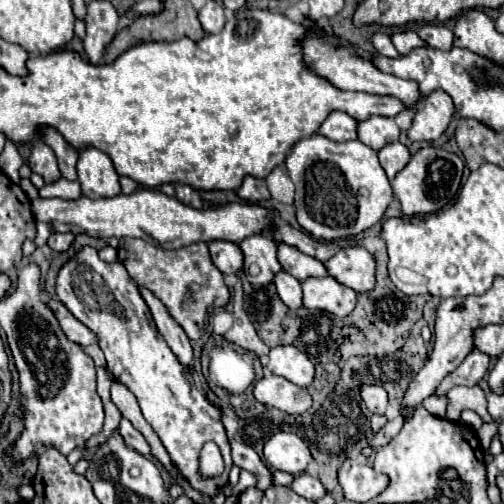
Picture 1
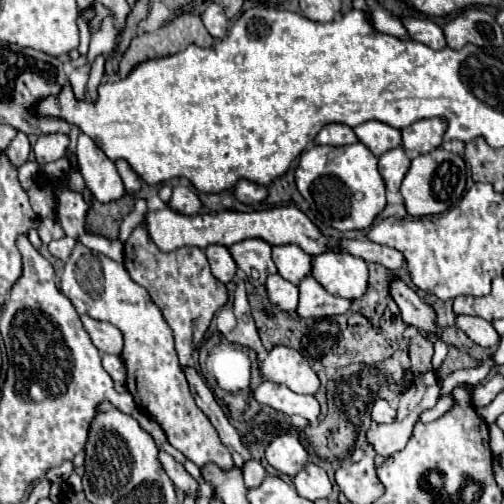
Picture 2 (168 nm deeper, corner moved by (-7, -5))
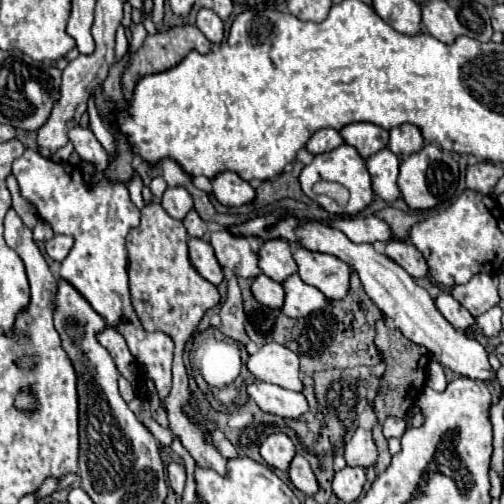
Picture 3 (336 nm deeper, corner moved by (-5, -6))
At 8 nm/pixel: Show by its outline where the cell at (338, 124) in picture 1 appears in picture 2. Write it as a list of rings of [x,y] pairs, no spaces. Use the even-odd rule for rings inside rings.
[[[327,124],[315,138],[315,144],[329,144],[329,146],[345,146],[355,142],[357,136],[353,128],[349,128],[347,124]]]

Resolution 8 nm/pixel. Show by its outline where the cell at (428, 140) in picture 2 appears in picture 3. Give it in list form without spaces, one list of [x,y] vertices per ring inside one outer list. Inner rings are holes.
[[[403,123],[403,125],[397,125],[397,127],[393,127],[389,131],[387,147],[399,159],[405,159],[405,157],[409,157],[411,153],[415,153],[415,151],[419,151],[423,147],[423,135],[415,125]]]

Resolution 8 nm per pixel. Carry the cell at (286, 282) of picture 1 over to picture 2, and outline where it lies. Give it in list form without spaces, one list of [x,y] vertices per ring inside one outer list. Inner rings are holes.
[[[273,274],[273,276],[267,278],[265,286],[267,286],[267,296],[275,306],[279,306],[285,312],[295,312],[297,310],[299,288],[295,284],[287,282],[279,274]]]

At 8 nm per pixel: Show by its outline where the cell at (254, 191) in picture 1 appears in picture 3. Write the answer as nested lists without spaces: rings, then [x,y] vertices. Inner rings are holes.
[[[223,171],[211,179],[213,195],[221,205],[239,207],[255,197],[255,189],[233,171]]]

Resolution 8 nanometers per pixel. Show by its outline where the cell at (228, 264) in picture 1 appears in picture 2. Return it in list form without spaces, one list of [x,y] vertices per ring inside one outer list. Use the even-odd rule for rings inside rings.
[[[207,246],[205,248],[205,254],[209,258],[209,264],[211,264],[211,272],[217,280],[221,280],[223,284],[231,282],[235,272],[237,272],[237,266],[235,266],[235,260],[231,258],[231,252],[229,248],[225,246]]]

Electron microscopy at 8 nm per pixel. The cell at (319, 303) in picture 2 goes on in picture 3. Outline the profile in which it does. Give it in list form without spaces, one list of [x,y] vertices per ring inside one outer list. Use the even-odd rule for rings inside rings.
[[[289,275],[289,279],[285,279],[281,285],[285,291],[285,303],[281,311],[285,311],[289,317],[307,317],[311,311],[323,309],[327,305],[327,297],[319,289],[305,285],[299,275]]]

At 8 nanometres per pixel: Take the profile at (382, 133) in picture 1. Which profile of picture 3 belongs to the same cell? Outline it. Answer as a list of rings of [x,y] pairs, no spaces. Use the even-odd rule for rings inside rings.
[[[351,123],[351,125],[345,125],[339,135],[343,137],[343,141],[351,147],[357,149],[357,153],[367,159],[371,157],[373,153],[381,151],[387,147],[387,141],[389,141],[389,133],[373,123]]]

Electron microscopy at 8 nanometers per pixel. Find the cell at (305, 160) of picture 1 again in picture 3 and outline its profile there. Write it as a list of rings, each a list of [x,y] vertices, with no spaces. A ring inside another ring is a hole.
[[[341,145],[341,147],[333,149],[333,151],[327,151],[327,153],[315,155],[315,157],[313,157],[313,161],[311,161],[303,171],[301,171],[299,181],[301,181],[301,189],[303,189],[303,193],[305,193],[307,197],[311,197],[313,201],[317,201],[325,211],[329,211],[329,213],[333,213],[333,215],[345,215],[345,217],[349,217],[349,215],[357,215],[357,213],[359,213],[361,209],[365,209],[365,207],[371,203],[371,199],[373,199],[371,177],[369,177],[369,173],[367,173],[365,161],[363,161],[363,157],[361,157],[361,155],[351,147],[351,145]],[[319,179],[337,181],[337,183],[345,185],[345,187],[349,189],[349,193],[351,193],[349,203],[347,203],[345,207],[341,207],[341,205],[339,205],[339,203],[335,203],[331,197],[315,195],[315,193],[311,191],[311,187],[313,187],[313,183],[315,183],[315,181],[319,181]]]

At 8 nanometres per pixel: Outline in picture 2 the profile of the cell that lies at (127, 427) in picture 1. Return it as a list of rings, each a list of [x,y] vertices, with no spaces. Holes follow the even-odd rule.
[[[159,450],[159,462],[161,462],[163,470],[167,472],[167,476],[173,480],[173,484],[175,484],[177,488],[181,488],[183,492],[195,496],[195,492],[197,492],[197,482],[187,474],[187,470],[185,470],[179,462],[175,462],[175,460],[173,460],[167,452],[163,452],[163,450]]]

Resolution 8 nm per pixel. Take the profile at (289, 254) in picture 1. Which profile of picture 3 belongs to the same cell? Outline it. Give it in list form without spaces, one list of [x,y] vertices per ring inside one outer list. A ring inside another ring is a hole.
[[[267,239],[259,249],[259,267],[273,281],[283,281],[297,273],[297,263],[293,261],[291,247],[285,239]]]

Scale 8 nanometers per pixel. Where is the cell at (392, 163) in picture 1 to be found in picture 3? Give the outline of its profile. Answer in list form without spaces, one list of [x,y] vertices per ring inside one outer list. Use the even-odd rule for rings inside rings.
[[[381,149],[379,153],[367,157],[365,165],[371,175],[373,193],[381,197],[385,203],[393,203],[401,195],[397,187],[397,175],[399,175],[397,155],[393,155],[389,149]]]

